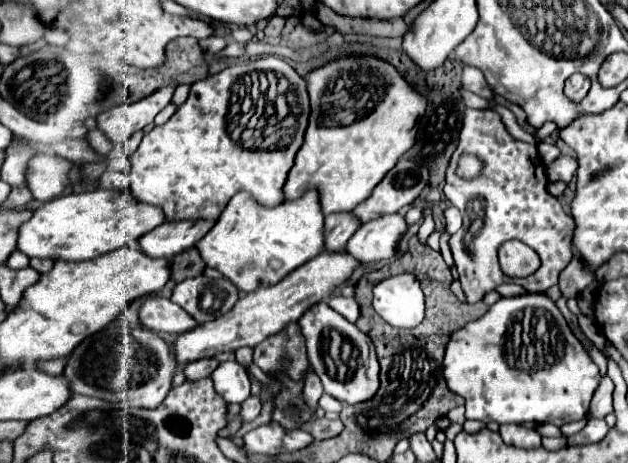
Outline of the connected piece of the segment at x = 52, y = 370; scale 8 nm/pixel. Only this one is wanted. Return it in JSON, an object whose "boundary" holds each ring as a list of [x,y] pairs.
{"boundary":[[[53,359],[53,361],[41,361],[37,363],[37,367],[49,375],[61,375],[63,367],[65,367],[65,359]]]}

